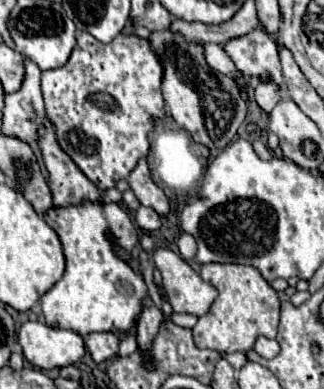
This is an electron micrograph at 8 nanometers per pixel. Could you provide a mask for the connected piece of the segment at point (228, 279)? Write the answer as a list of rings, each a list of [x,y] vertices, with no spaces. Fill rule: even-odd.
[[[204,264],[200,268],[204,282],[212,284],[218,290],[218,298],[212,302],[210,310],[198,318],[194,332],[194,344],[198,348],[208,348],[218,354],[230,352],[248,352],[254,348],[258,336],[276,338],[278,318],[280,318],[280,300],[272,286],[260,276],[254,266],[242,264]]]

